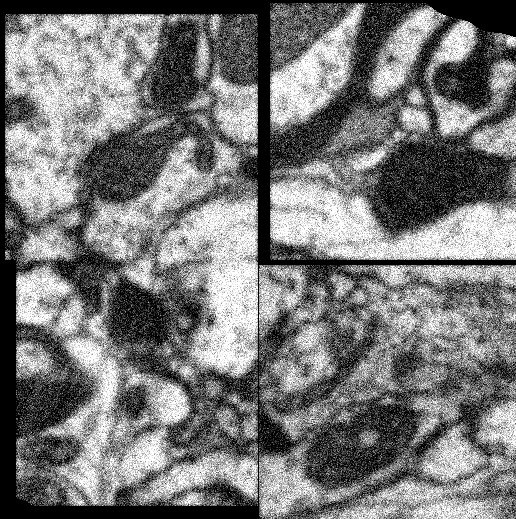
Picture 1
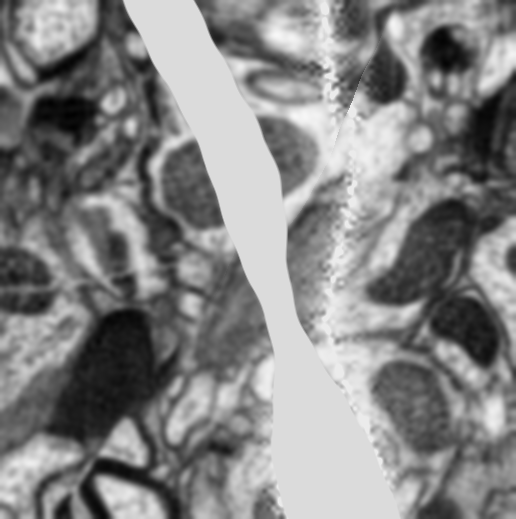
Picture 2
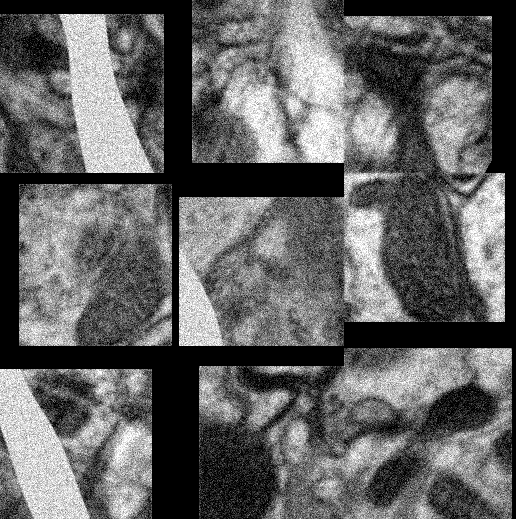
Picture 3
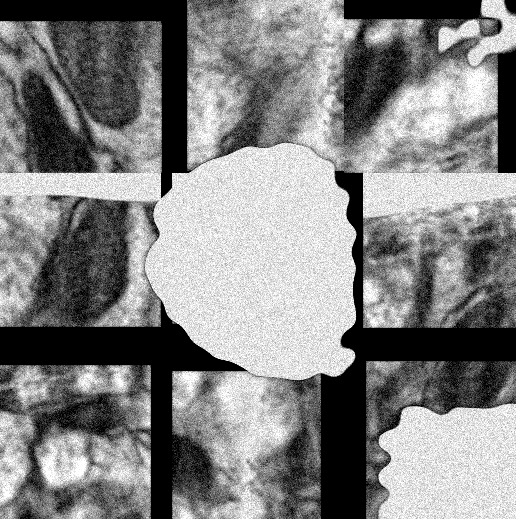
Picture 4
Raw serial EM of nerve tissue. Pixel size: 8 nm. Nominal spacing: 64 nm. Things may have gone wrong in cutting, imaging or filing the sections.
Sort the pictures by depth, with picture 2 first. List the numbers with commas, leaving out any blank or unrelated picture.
2, 3, 4, 1

